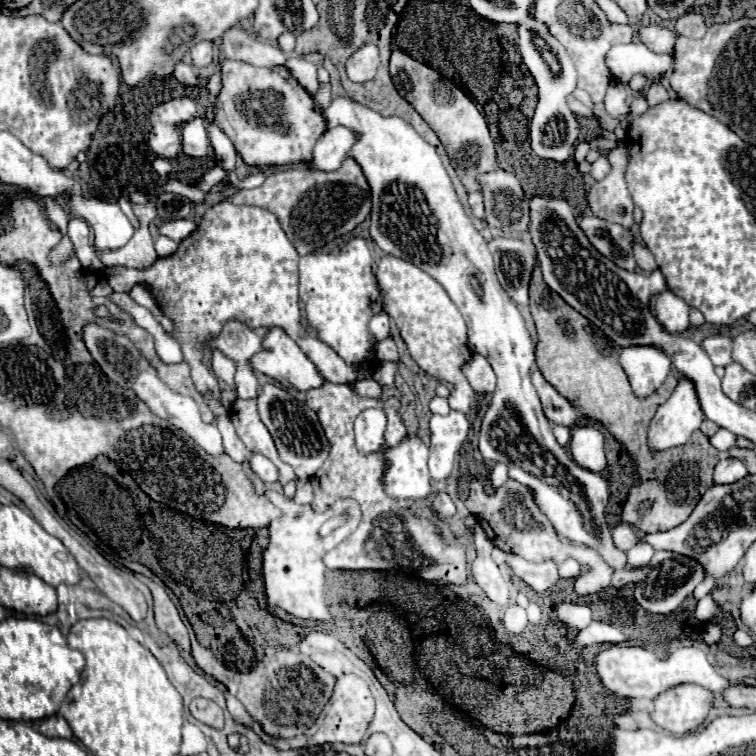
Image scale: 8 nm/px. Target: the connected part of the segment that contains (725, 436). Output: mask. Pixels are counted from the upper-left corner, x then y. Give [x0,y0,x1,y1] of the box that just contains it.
[710,429,736,451]

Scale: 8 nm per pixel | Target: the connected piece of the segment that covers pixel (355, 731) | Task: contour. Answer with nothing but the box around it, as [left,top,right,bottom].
[274,675,374,749]

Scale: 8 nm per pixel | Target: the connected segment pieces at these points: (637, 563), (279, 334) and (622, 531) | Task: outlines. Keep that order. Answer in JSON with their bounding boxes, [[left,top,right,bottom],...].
[[628,541,654,569],[252,327,324,391],[612,523,638,551]]

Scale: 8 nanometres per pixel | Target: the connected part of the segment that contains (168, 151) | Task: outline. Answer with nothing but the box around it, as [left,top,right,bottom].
[150,97,196,157]

